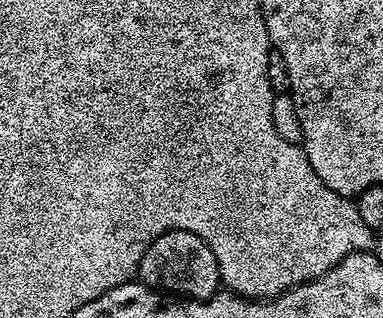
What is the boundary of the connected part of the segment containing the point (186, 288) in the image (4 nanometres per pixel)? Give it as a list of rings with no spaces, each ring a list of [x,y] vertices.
[[[177,229],[160,236],[150,245],[142,257],[138,277],[141,284],[150,289],[193,301],[207,301],[222,285],[217,260],[206,241],[193,232]]]

